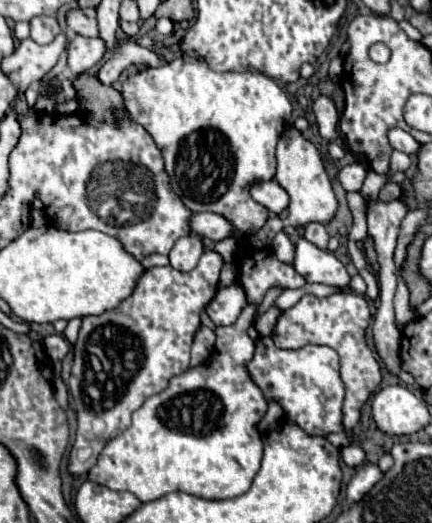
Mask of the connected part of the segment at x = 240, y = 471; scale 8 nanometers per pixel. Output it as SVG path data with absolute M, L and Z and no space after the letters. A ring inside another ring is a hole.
M248 305L234 325L218 327L216 359L206 359L202 365L172 377L162 393L148 397L144 405L132 413L130 429L112 439L102 449L98 463L88 471L90 481L114 491L130 491L142 503L156 501L174 491L184 491L202 499L232 499L250 489L262 461L262 441L254 425L268 411L262 391L246 369L246 363L254 357L254 341L248 337L248 327L252 325L254 313L254 305Z

